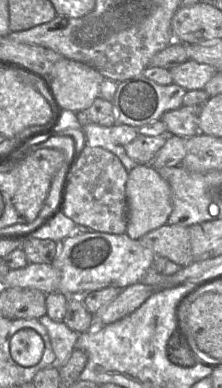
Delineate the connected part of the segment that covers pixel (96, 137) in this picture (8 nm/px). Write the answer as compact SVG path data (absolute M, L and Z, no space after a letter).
M95 123L83 126L86 144L91 147L101 147L116 155L125 169L130 172L138 164L126 153L125 147L138 135L138 128L126 124L115 124L110 127Z

